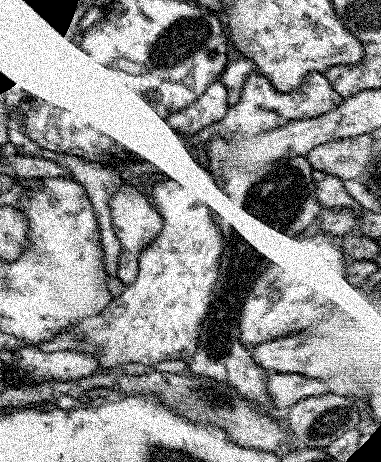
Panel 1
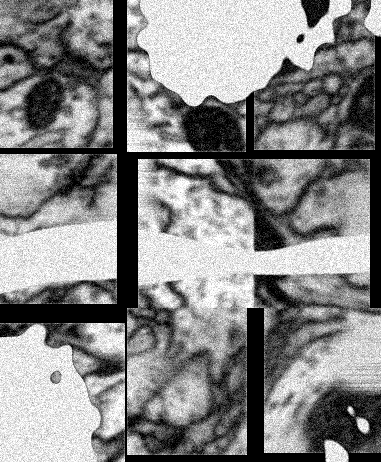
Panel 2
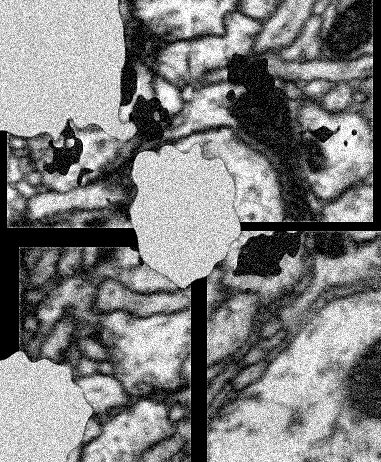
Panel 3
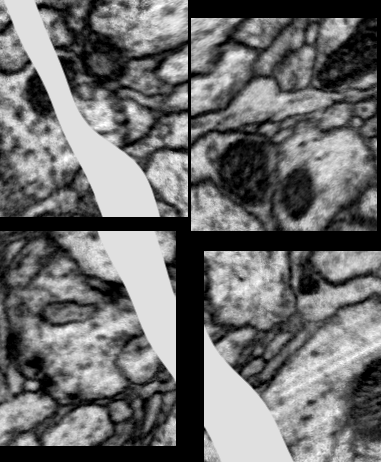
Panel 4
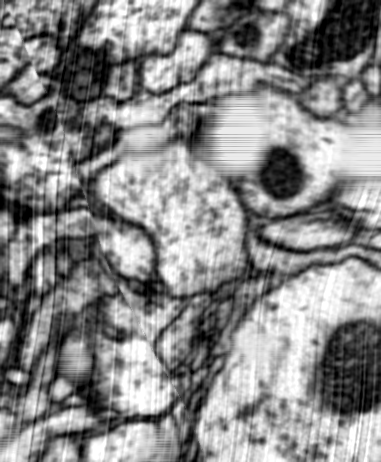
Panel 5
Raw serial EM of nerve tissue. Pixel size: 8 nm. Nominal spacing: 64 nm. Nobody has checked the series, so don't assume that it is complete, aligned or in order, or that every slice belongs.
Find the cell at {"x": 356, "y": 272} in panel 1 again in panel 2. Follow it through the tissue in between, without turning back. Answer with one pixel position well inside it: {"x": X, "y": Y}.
{"x": 329, "y": 117}

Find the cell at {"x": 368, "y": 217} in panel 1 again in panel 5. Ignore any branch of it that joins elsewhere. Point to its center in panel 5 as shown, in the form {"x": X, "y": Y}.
{"x": 354, "y": 97}

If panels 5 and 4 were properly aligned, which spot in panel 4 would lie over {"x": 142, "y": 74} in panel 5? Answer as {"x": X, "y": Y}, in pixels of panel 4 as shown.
{"x": 167, "y": 64}

